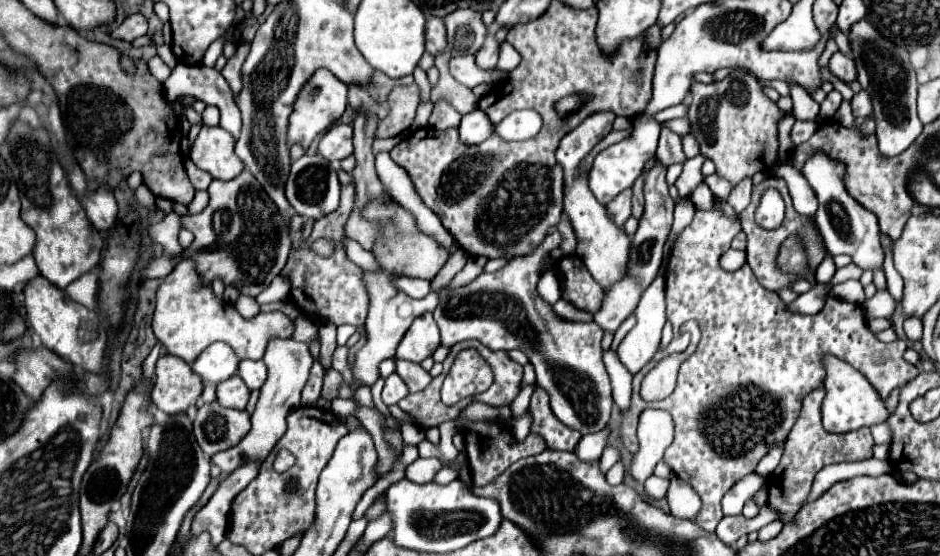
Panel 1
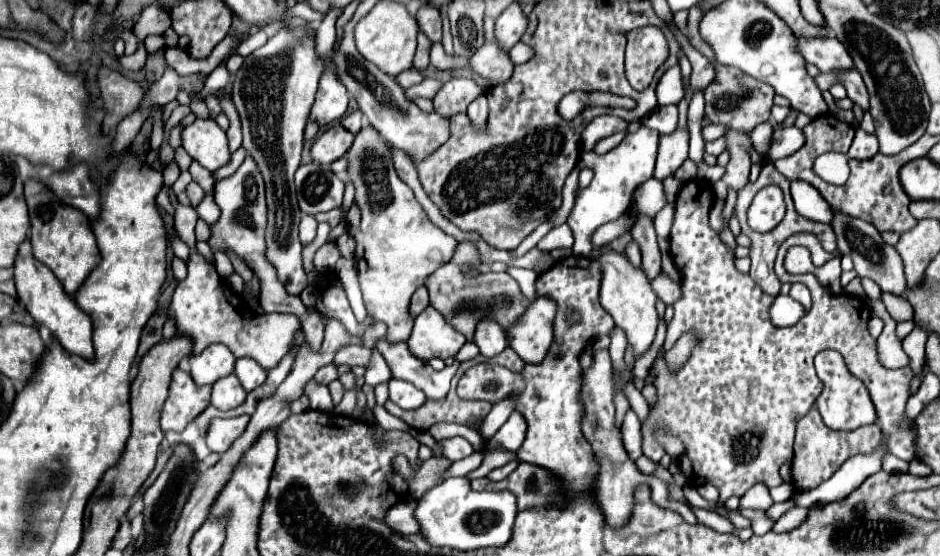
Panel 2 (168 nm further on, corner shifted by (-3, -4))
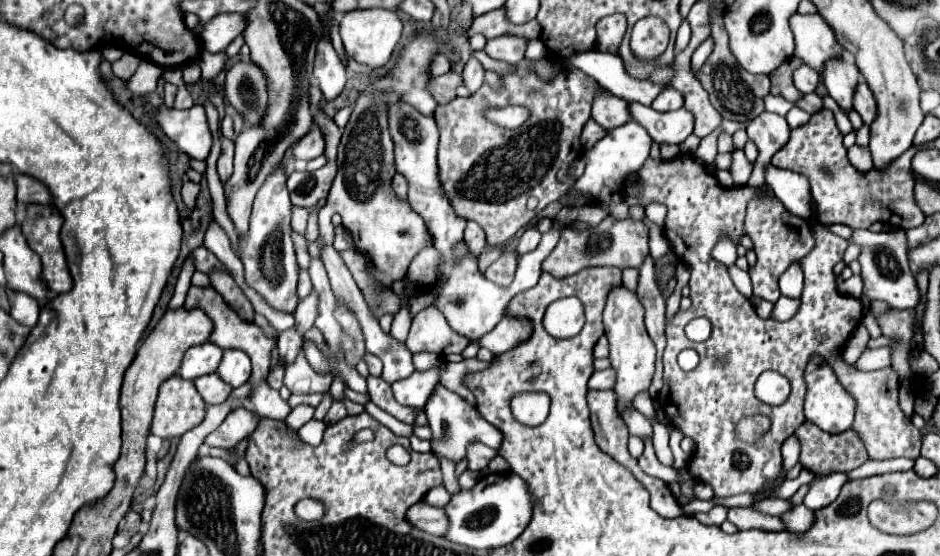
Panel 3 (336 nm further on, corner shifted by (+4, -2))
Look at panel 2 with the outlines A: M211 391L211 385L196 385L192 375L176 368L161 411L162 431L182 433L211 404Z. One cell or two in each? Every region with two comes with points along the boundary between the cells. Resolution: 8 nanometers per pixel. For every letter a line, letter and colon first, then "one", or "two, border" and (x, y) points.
A: one

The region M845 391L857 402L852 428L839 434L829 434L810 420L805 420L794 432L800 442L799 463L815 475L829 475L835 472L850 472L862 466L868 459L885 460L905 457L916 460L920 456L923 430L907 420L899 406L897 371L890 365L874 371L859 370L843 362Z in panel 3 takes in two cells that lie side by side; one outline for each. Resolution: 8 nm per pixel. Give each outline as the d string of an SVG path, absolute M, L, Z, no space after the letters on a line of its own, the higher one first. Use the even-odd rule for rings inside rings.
M843 362L843 382L845 382L845 391L849 392L857 402L852 427L863 439L869 459L905 457L916 460L919 458L923 430L907 420L899 406L900 380L897 371L894 371L890 365L879 370L864 371Z
M806 419L797 427L794 435L801 447L799 463L801 463L803 469L807 469L815 475L850 472L850 470L862 466L869 459L865 443L853 427L839 434L829 434L829 432L824 432L813 422Z

